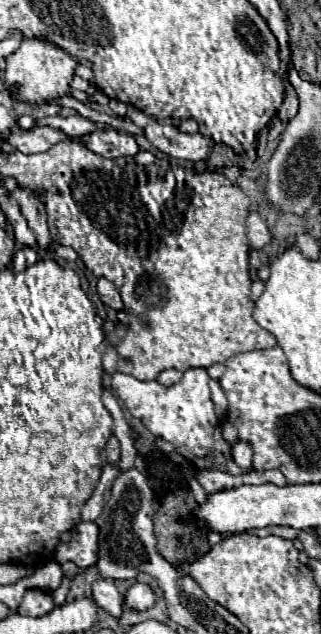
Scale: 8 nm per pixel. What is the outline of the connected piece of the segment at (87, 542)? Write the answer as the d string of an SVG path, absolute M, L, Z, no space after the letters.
M82 521L72 531L72 541L56 547L56 561L74 561L78 567L90 567L98 561L98 525Z

